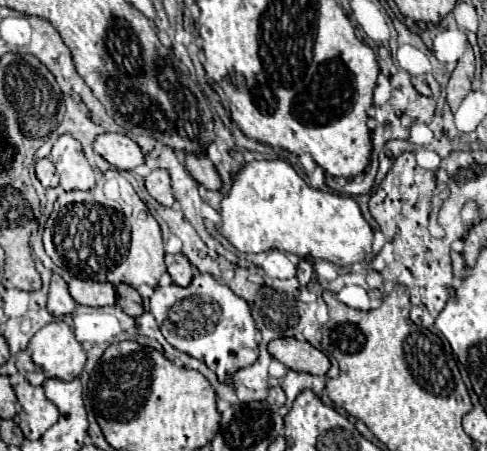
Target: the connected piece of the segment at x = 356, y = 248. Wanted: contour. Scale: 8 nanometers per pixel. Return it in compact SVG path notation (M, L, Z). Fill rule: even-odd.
M282 159L252 161L232 173L232 187L220 201L218 231L242 253L278 249L300 257L326 259L340 267L362 261L372 251L374 235L352 197L308 187Z

